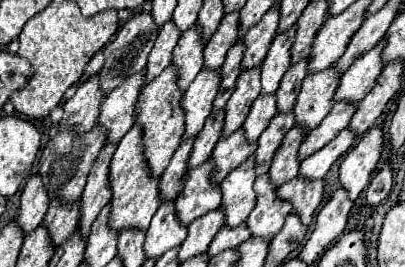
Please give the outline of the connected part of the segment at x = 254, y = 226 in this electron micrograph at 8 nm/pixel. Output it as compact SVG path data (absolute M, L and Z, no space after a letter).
M268 173L264 177L256 177L254 191L258 201L246 221L248 229L252 231L252 235L262 235L266 239L272 239L284 225L284 219L292 211L292 207L276 199L276 187L272 187Z

